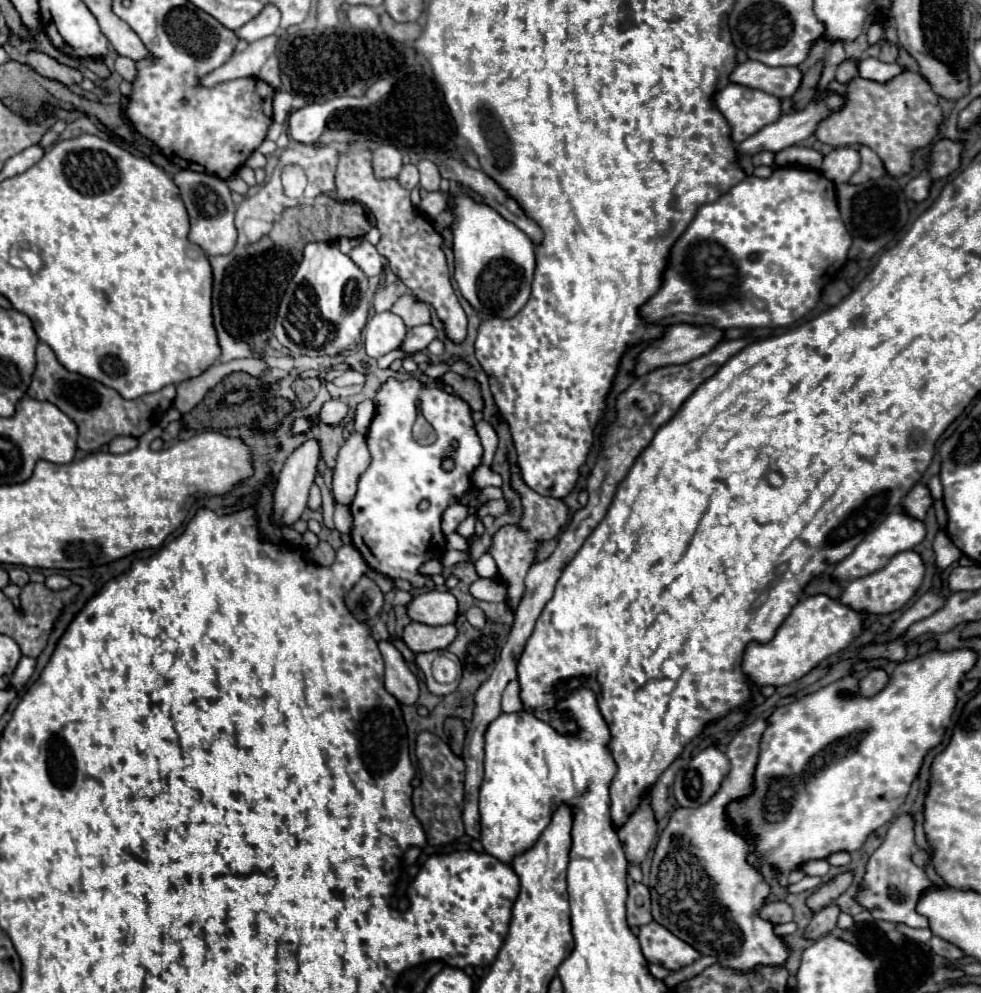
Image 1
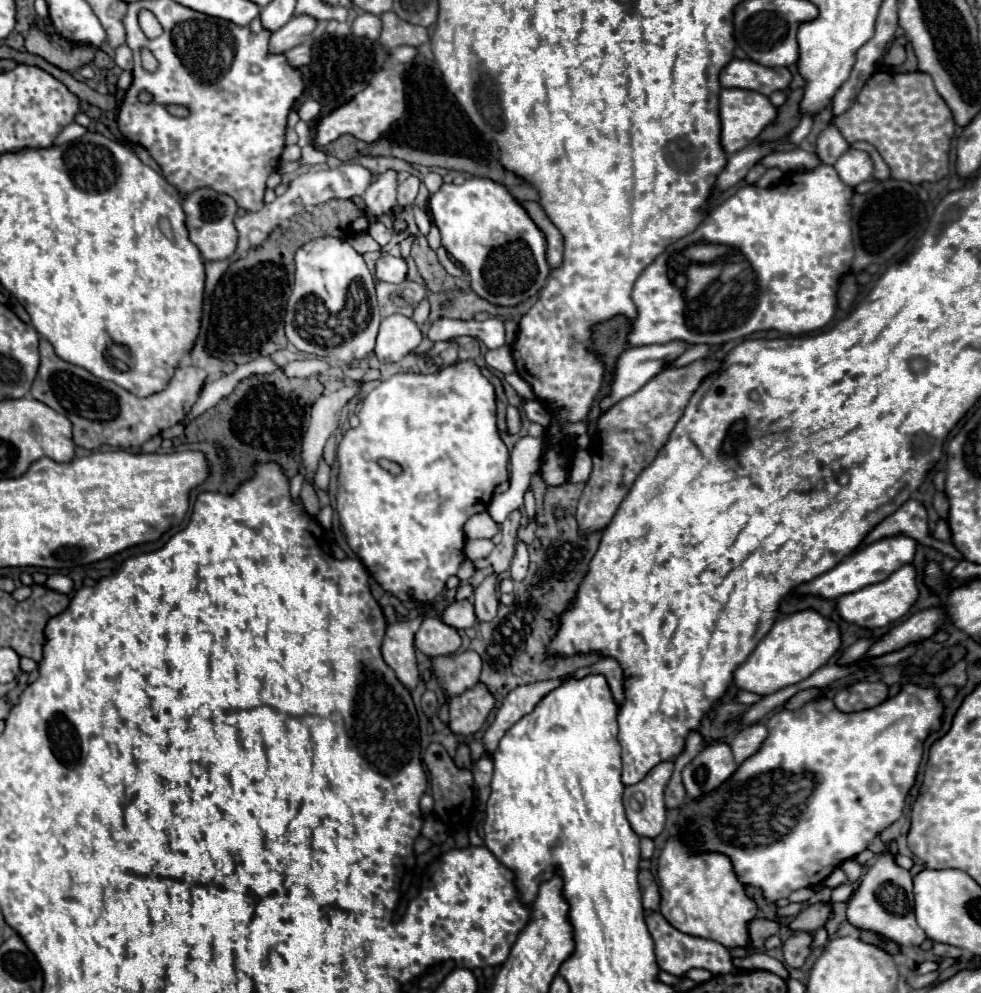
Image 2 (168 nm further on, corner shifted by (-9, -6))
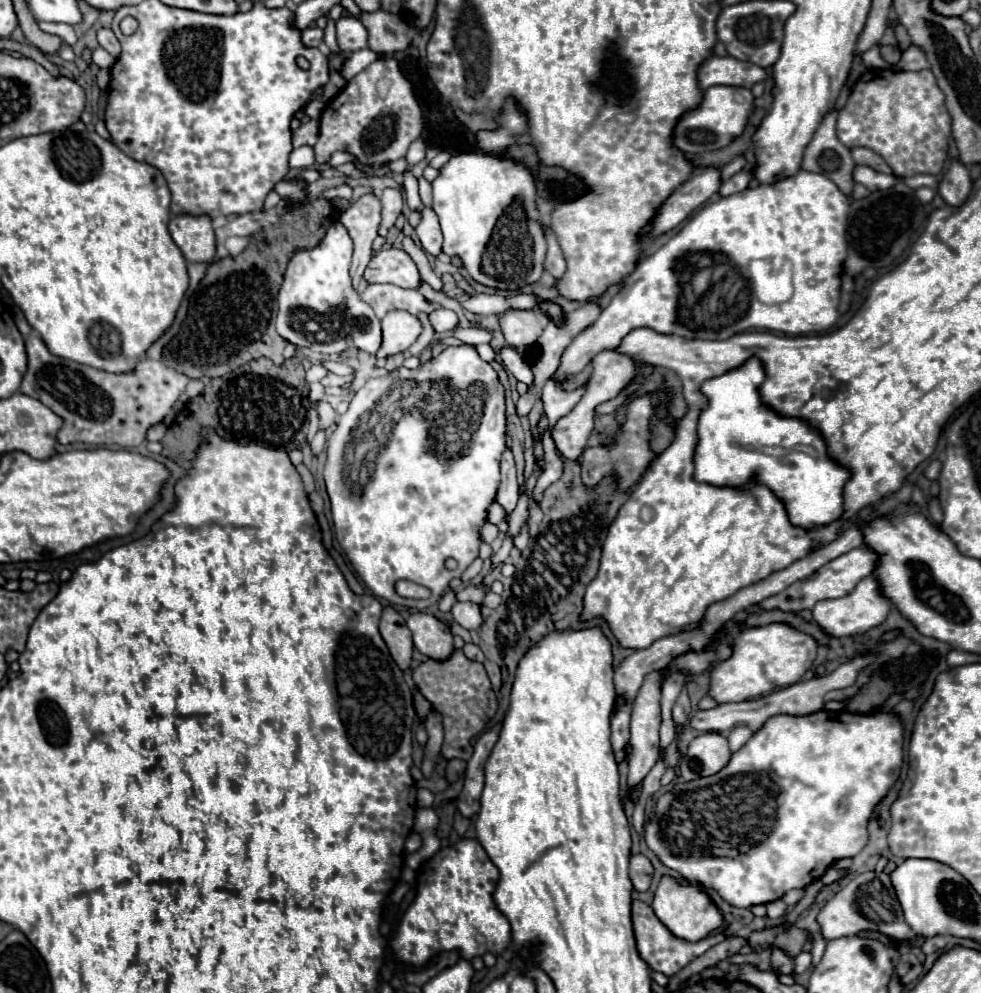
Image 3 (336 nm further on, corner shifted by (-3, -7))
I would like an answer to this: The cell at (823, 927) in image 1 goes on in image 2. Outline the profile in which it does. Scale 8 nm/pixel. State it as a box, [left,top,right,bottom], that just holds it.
[783,932,813,968]

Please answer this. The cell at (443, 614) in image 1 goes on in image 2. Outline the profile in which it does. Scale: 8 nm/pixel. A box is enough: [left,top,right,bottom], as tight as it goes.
[443,600,477,628]

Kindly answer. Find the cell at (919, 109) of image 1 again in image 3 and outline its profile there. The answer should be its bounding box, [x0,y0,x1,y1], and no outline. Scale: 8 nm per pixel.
[837,69,951,177]

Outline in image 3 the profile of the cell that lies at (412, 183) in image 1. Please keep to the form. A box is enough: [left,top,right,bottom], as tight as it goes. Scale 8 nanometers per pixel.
[379,189,405,237]

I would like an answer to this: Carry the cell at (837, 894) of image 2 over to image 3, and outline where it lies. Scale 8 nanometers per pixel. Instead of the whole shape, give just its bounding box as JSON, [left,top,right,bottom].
[812,932,828,966]

